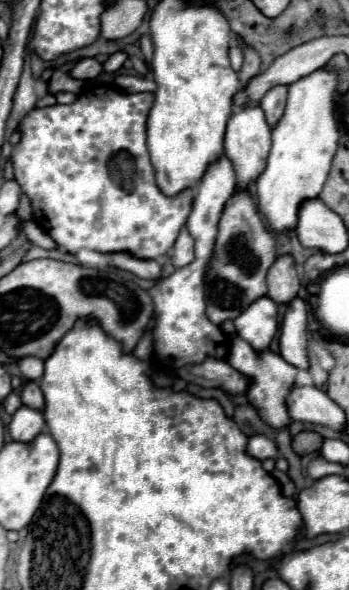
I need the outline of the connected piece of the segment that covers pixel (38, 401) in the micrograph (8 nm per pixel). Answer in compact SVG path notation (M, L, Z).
M27 382L27 384L23 386L21 400L23 400L23 404L25 404L25 406L29 406L29 408L33 408L33 410L43 412L43 408L45 408L43 392L41 392L41 388L39 388L35 382Z

